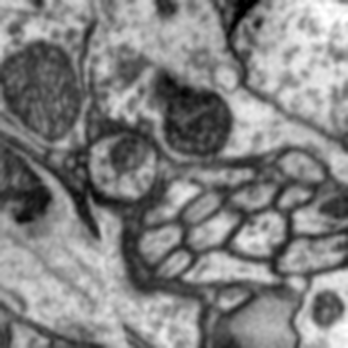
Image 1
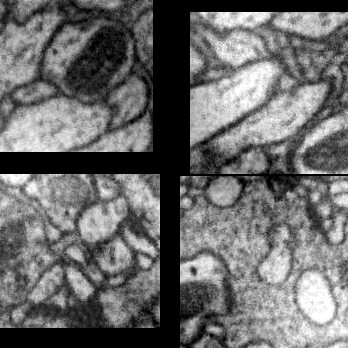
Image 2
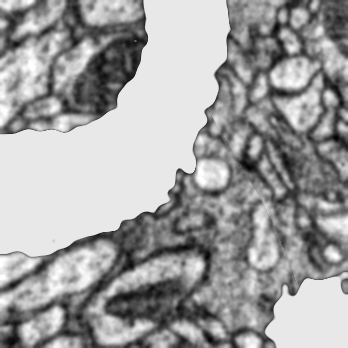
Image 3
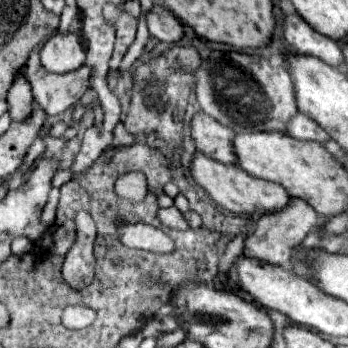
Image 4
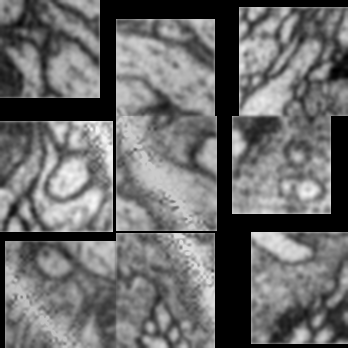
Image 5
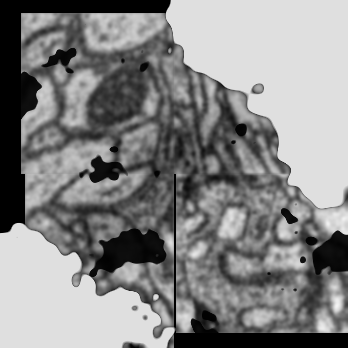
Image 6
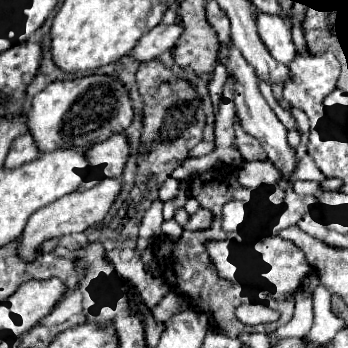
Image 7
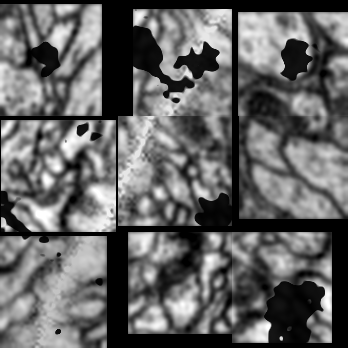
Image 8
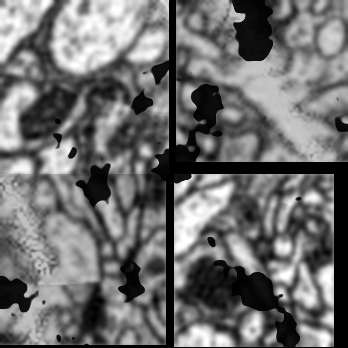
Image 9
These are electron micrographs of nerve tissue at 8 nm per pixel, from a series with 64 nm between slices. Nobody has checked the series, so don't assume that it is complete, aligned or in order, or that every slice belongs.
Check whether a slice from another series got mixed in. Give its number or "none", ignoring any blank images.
1

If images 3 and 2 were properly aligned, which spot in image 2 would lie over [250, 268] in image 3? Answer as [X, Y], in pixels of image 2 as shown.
[261, 283]

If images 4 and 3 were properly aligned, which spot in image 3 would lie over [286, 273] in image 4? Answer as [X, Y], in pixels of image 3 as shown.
[56, 259]

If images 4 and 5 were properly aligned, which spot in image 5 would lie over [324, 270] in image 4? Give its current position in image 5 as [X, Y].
[185, 144]

